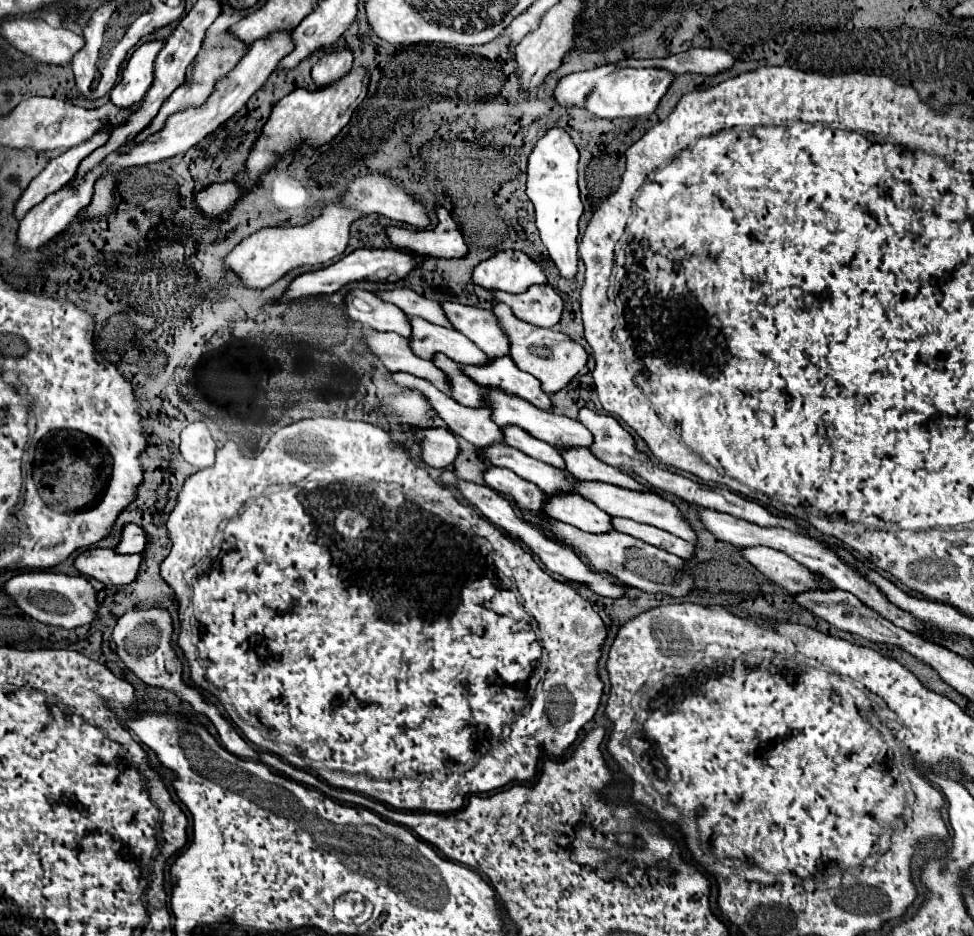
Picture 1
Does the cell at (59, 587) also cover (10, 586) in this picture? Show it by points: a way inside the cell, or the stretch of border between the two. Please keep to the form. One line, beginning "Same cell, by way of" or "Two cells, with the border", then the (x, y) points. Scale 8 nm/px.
Same cell, by way of (56, 580)

